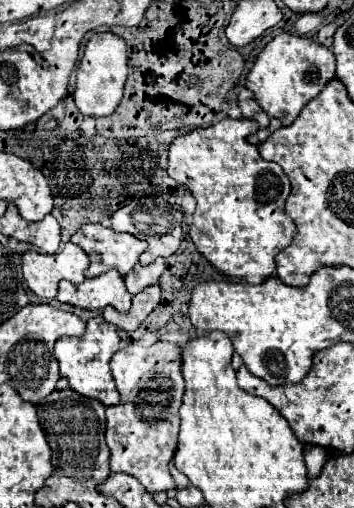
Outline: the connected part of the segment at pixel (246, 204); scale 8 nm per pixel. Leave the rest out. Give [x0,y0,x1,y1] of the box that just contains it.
[168,118,296,284]

